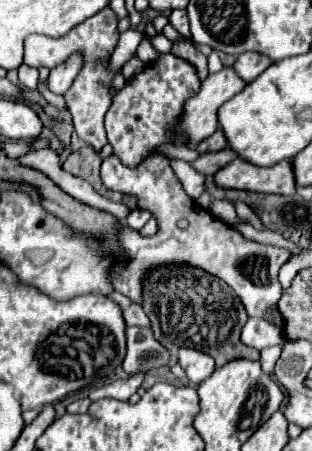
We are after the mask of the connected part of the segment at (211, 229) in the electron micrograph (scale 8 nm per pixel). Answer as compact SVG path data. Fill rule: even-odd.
M114 154L106 158L101 164L100 175L104 186L112 191L118 191L124 195L137 197L137 207L151 212L158 222L158 231L150 238L142 238L134 230L118 230L118 244L120 252L110 250L102 240L86 236L90 240L90 248L98 248L104 256L108 256L112 262L112 278L114 290L128 296L132 302L142 304L142 288L146 280L146 272L152 272L158 266L166 264L190 264L196 268L202 268L204 272L210 272L230 284L230 288L240 296L248 316L264 316L264 310L272 304L276 304L282 296L282 288L278 282L278 270L282 264L290 260L290 252L274 246L256 244L252 240L246 240L238 230L232 226L216 220L210 210L200 208L182 188L180 180L170 168L170 160L166 156L150 156L146 158L138 168L124 166ZM180 220L188 220L188 228L178 228ZM126 256L126 266L120 262L120 258Z

